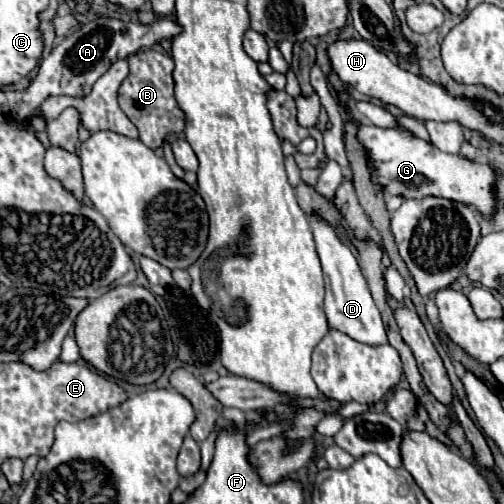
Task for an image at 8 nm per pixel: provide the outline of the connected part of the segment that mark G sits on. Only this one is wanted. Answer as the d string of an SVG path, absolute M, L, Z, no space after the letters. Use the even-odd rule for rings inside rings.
M358 123L358 127L360 127L358 129L358 139L368 151L368 161L374 169L374 181L384 185L386 195L402 195L406 199L420 199L420 197L434 195L434 197L444 197L444 199L452 199L452 201L472 205L474 209L478 209L484 215L494 213L494 205L496 205L494 193L492 193L494 169L488 163L466 161L460 155L444 153L438 147L432 147L430 143L422 141L420 137L414 137L412 133L408 133L404 129L380 129L376 125L362 125L362 123Z

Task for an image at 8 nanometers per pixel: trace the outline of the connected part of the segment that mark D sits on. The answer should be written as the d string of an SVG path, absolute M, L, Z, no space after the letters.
M318 211L310 213L308 221L310 221L312 233L314 233L316 253L320 257L322 273L324 273L324 311L326 311L328 327L336 329L336 331L344 331L344 335L356 339L358 343L370 345L370 347L378 347L378 345L388 343L380 311L378 311L378 307L376 307L376 303L374 303L374 299L370 295L366 277L362 275L356 257L342 243L342 239L338 237L336 229Z

